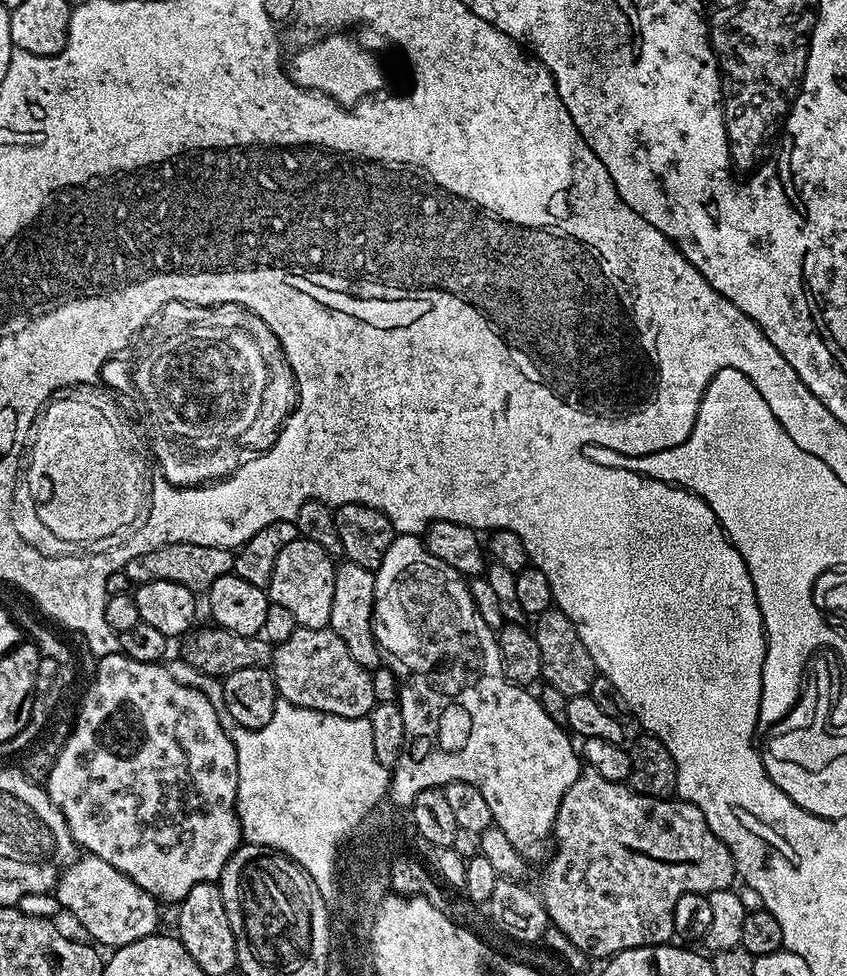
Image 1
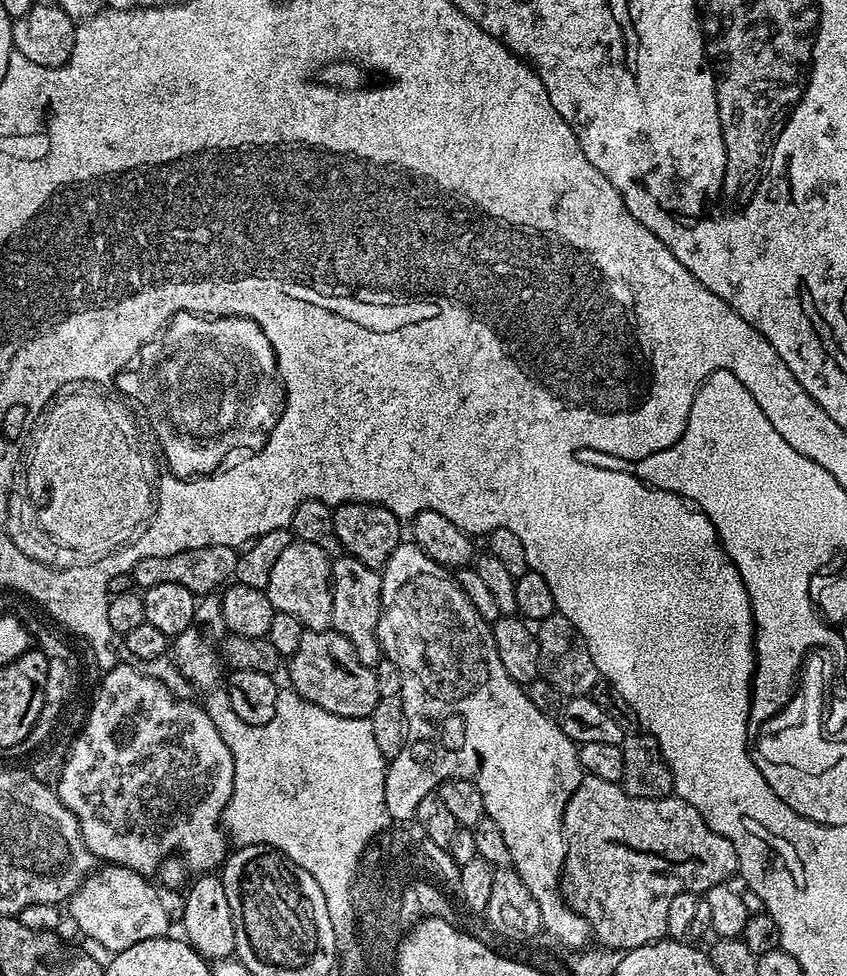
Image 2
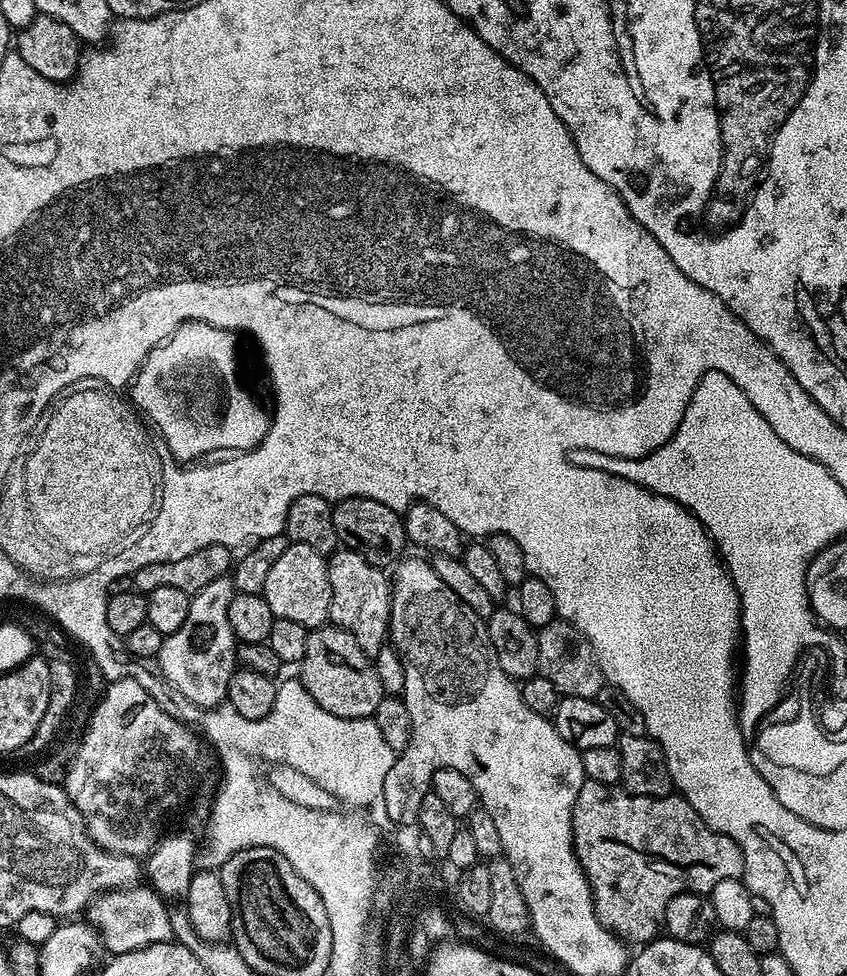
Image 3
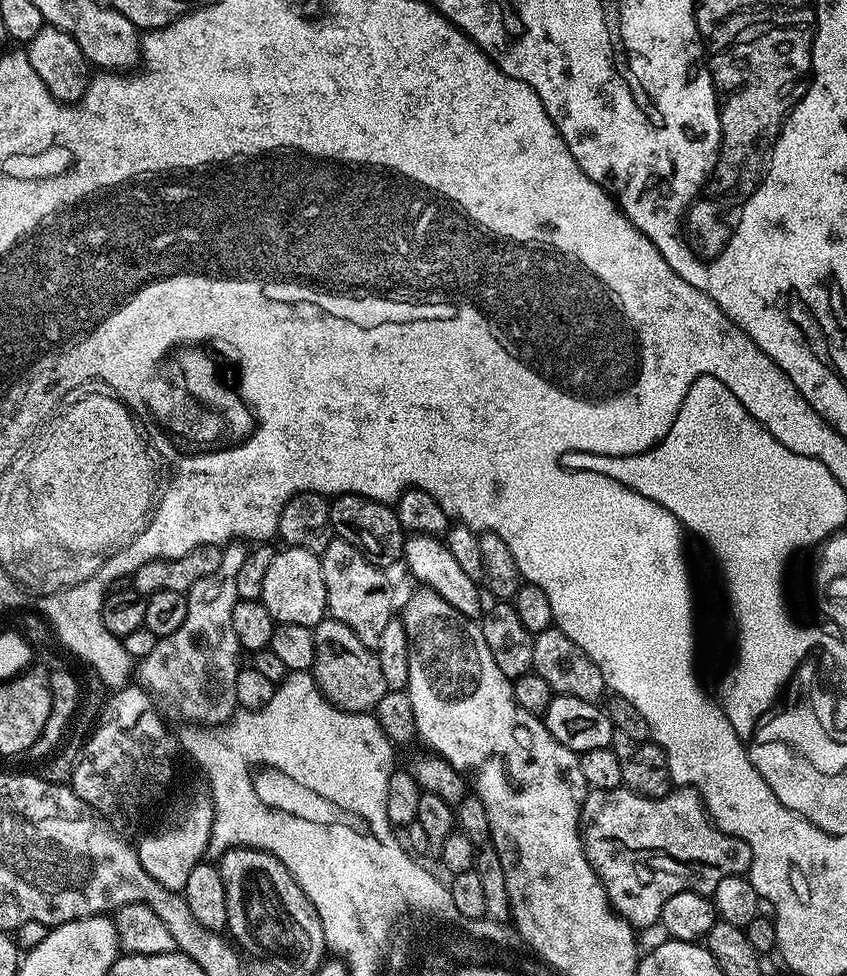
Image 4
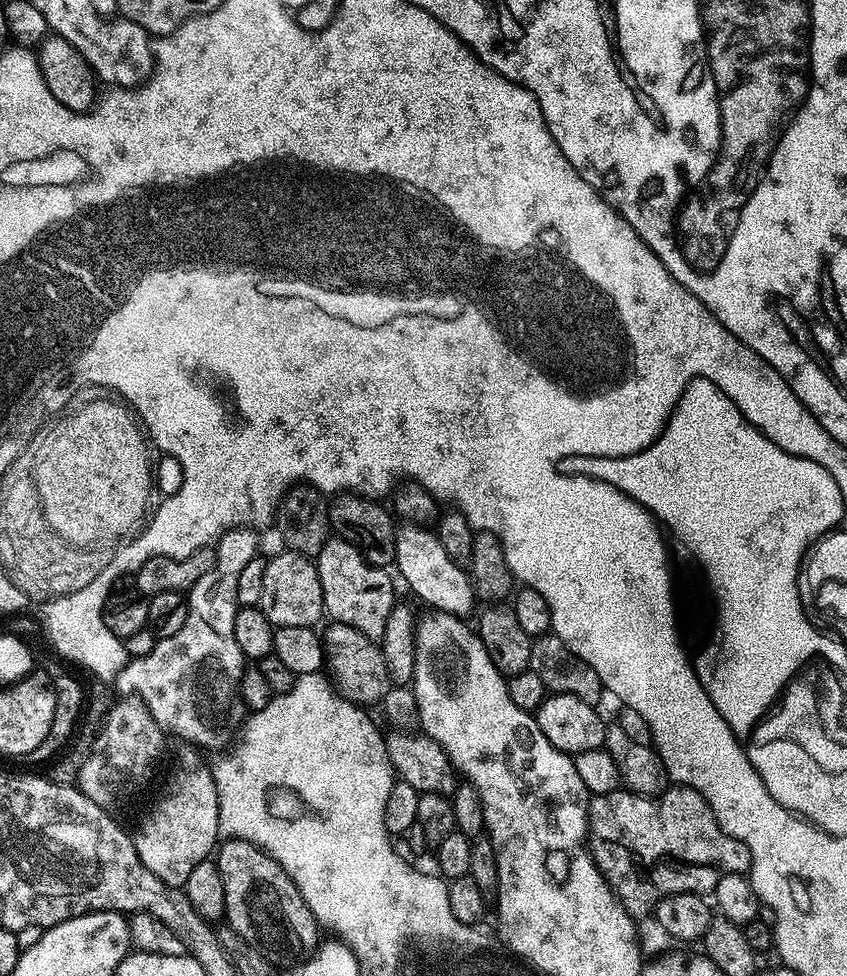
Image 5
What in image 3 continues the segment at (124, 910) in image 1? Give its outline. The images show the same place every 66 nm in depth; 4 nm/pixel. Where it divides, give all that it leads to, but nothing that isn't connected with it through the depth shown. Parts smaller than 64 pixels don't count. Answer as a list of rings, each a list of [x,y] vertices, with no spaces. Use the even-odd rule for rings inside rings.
[[[150,886],[103,892],[88,905],[86,920],[100,933],[103,947],[118,956],[151,944],[166,944],[173,939],[169,905]]]

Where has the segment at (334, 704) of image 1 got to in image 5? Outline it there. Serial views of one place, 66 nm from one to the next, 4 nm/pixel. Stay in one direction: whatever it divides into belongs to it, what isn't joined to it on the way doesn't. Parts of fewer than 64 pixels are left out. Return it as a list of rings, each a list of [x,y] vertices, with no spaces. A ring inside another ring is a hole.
[[[335,622],[329,623],[327,626],[328,629],[323,629],[322,641],[324,664],[332,688],[351,704],[361,706],[379,705],[390,687],[386,662],[379,647],[350,626]]]

